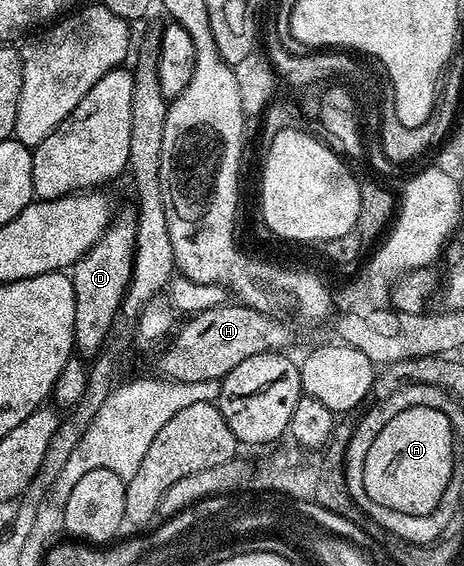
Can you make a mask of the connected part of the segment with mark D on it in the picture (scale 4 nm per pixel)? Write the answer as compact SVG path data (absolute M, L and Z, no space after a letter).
M117 211L108 229L98 242L70 269L74 286L74 322L76 323L76 348L79 351L99 353L104 348L112 323L118 319L124 295L131 282L132 262L135 254L136 212Z

